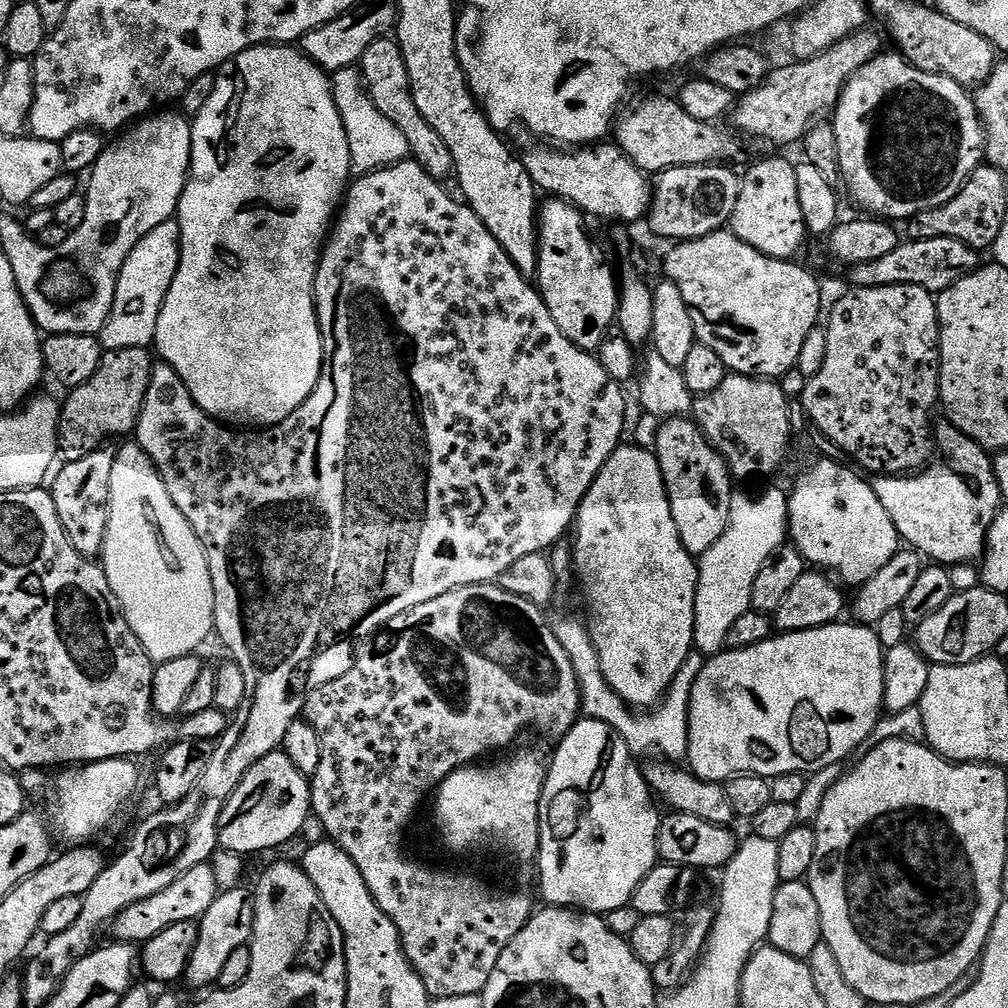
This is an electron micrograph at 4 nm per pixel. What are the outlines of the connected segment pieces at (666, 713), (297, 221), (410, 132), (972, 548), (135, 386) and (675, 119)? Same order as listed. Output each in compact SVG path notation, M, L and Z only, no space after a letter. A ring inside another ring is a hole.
M576 620L551 621L558 642L562 642L562 650L570 658L574 666L574 674L580 683L580 706L583 715L590 720L606 722L606 726L614 729L626 742L626 746L637 758L659 758L664 762L684 762L688 759L688 731L690 730L690 698L694 694L694 682L698 682L698 674L704 669L705 656L693 651L682 662L682 670L674 674L674 682L668 687L668 693L651 711L633 710L625 700L606 682L602 674L602 666L598 662L598 654L592 646L592 636L587 627Z
M259 44L226 61L216 76L214 95L191 121L191 126L192 171L178 209L180 265L158 314L154 348L158 356L160 351L159 359L186 382L186 390L190 390L194 402L205 414L232 426L255 426L263 430L281 424L308 401L324 365L324 339L316 317L316 275L325 243L350 187L353 175L350 142L346 138L346 126L342 126L342 114L338 114L334 102L329 73L299 47L286 44Z
M385 38L374 42L366 50L366 54L360 59L358 65L360 73L364 76L364 84L368 87L368 97L402 130L406 137L411 159L416 160L430 174L430 178L441 182L453 179L456 167L450 149L439 138L437 131L422 118L421 111L415 105L414 94L411 93L411 82L408 80L406 62L403 60L402 50L395 39Z
M937 423L934 428L934 444L942 455L948 459L948 464L929 463L928 467L915 473L902 476L877 475L871 481L874 494L882 501L886 514L890 514L890 522L898 530L901 541L909 549L920 553L921 557L930 559L940 566L955 564L971 564L984 556L987 546L987 534L995 516L1002 507L1002 497L996 466L989 449L974 442L966 434L962 434L952 424Z
M148 348L105 351L94 378L90 378L90 382L82 382L82 386L71 389L65 395L68 397L63 397L58 448L65 461L86 458L86 454L94 454L94 450L112 442L108 440L119 441L135 433L150 390L154 367L154 356L152 360L151 355L153 353Z
M648 96L636 104L628 113L619 117L614 128L614 140L620 149L638 166L649 174L665 172L678 166L732 162L740 156L740 144L728 132L719 132L716 124L698 122L682 110L679 99L668 96Z

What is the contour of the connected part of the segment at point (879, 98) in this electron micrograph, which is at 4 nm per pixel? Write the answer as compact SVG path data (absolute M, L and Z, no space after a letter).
M893 54L893 56L878 55L866 66L862 66L862 70L858 70L852 75L848 83L844 85L840 101L835 106L835 116L836 120L833 119L831 125L838 138L838 160L843 187L848 187L848 192L852 195L852 200L858 207L865 208L868 211L865 213L876 218L887 218L889 221L897 222L896 220L904 220L907 216L909 218L921 216L923 212L931 208L946 206L946 202L950 202L950 198L959 194L964 183L974 174L974 170L980 167L986 156L984 124L980 120L975 99L970 95L969 89L945 76L918 70L899 54Z

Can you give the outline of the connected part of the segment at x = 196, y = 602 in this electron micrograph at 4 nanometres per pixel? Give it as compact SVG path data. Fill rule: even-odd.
M124 442L119 447L115 449L114 471L110 474L110 518L108 519L108 530L104 539L102 567L106 578L110 582L110 590L114 590L118 602L124 608L124 617L130 626L130 630L134 630L138 642L142 642L149 658L156 664L161 664L162 662L170 662L170 658L193 655L197 650L200 650L196 648L203 646L204 639L208 635L210 637L213 635L216 623L214 618L214 598L216 597L214 582L210 578L210 562L206 558L206 550L202 546L198 534L194 534L190 522L186 522L186 518L182 518L182 510L178 510L178 506L174 506L174 498L170 498L170 490L166 490L166 482L162 482L160 471L152 464L152 459L135 442Z

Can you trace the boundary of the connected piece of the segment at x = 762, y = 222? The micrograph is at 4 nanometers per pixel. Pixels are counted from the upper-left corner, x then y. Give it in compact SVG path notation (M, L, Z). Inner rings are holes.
M772 156L769 160L758 161L748 173L743 173L738 206L734 206L730 230L738 238L742 238L742 242L754 246L754 250L762 254L779 260L792 260L795 257L795 252L803 246L804 240L806 241L808 231L802 222L802 205L798 202L798 174L793 161Z

